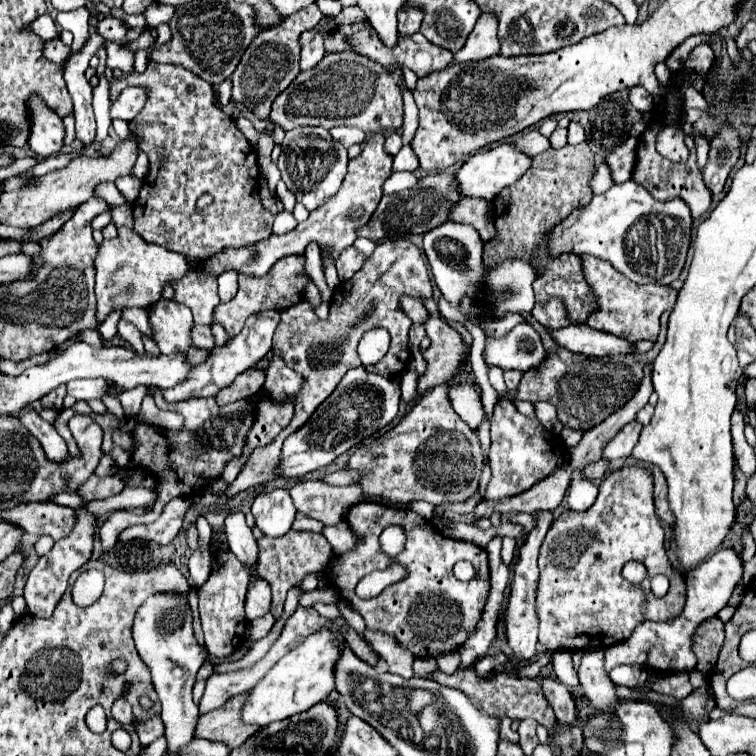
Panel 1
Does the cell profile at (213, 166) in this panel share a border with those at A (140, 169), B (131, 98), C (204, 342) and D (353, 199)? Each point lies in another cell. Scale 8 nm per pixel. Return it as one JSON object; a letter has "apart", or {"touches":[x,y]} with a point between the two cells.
{"A":{"touches":[144,153]},"B":{"touches":[144,101]},"C":{"touches":[202,324]},"D":{"touches":[226,250]}}

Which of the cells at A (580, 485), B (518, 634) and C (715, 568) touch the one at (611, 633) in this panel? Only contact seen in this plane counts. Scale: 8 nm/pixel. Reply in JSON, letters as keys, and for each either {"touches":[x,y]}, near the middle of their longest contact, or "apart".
{"A":{"touches":[591,504]},"B":{"touches":[537,581]},"C":{"touches":[655,620]}}

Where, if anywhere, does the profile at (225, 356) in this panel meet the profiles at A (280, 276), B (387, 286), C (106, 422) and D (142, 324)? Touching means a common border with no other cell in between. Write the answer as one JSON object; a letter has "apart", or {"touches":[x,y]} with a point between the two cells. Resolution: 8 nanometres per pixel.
{"A":{"touches":[254,313]},"B":{"touches":[275,329]},"C":{"touches":[184,399]},"D":"apart"}

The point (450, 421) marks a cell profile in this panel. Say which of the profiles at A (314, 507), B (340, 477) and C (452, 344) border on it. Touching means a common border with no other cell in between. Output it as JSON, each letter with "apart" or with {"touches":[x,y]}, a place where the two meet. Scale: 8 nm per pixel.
{"A":{"touches":[362,489]},"B":{"touches":[356,471]},"C":{"touches":[433,388]}}

